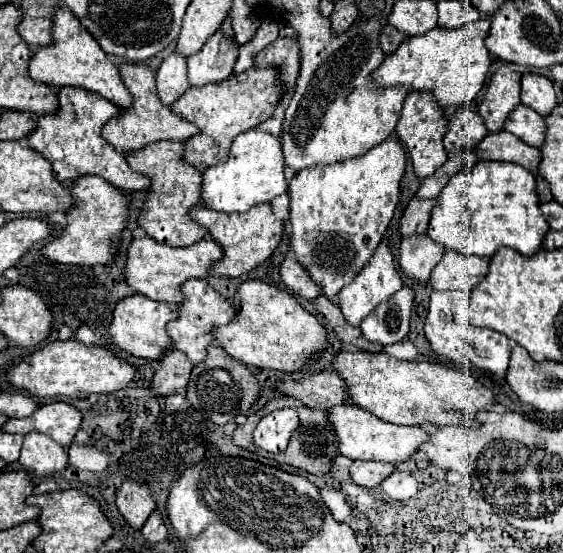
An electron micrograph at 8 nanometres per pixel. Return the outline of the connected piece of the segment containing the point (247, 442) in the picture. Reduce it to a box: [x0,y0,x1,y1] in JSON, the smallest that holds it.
[232,409,264,453]

